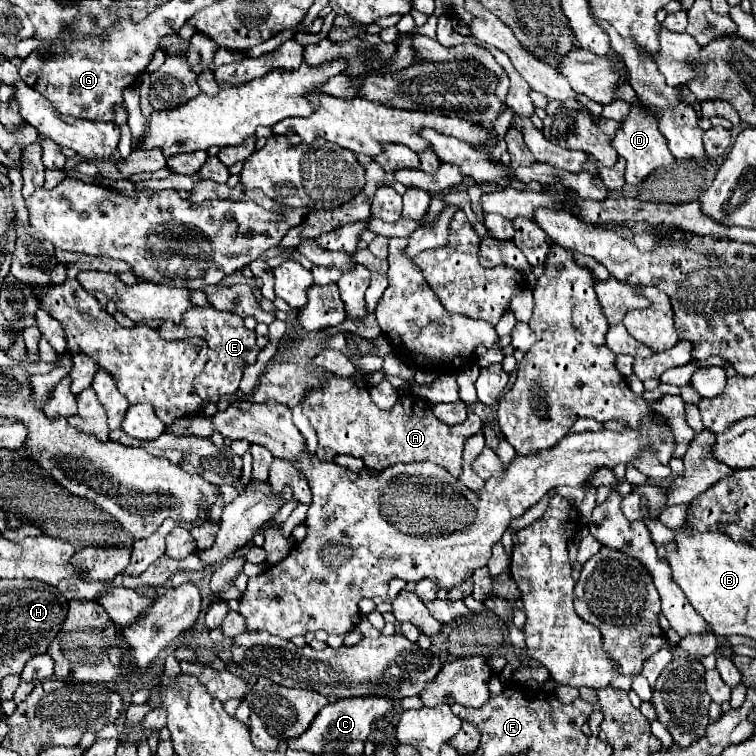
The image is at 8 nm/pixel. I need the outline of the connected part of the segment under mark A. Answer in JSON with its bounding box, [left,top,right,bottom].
[300,373,482,479]

